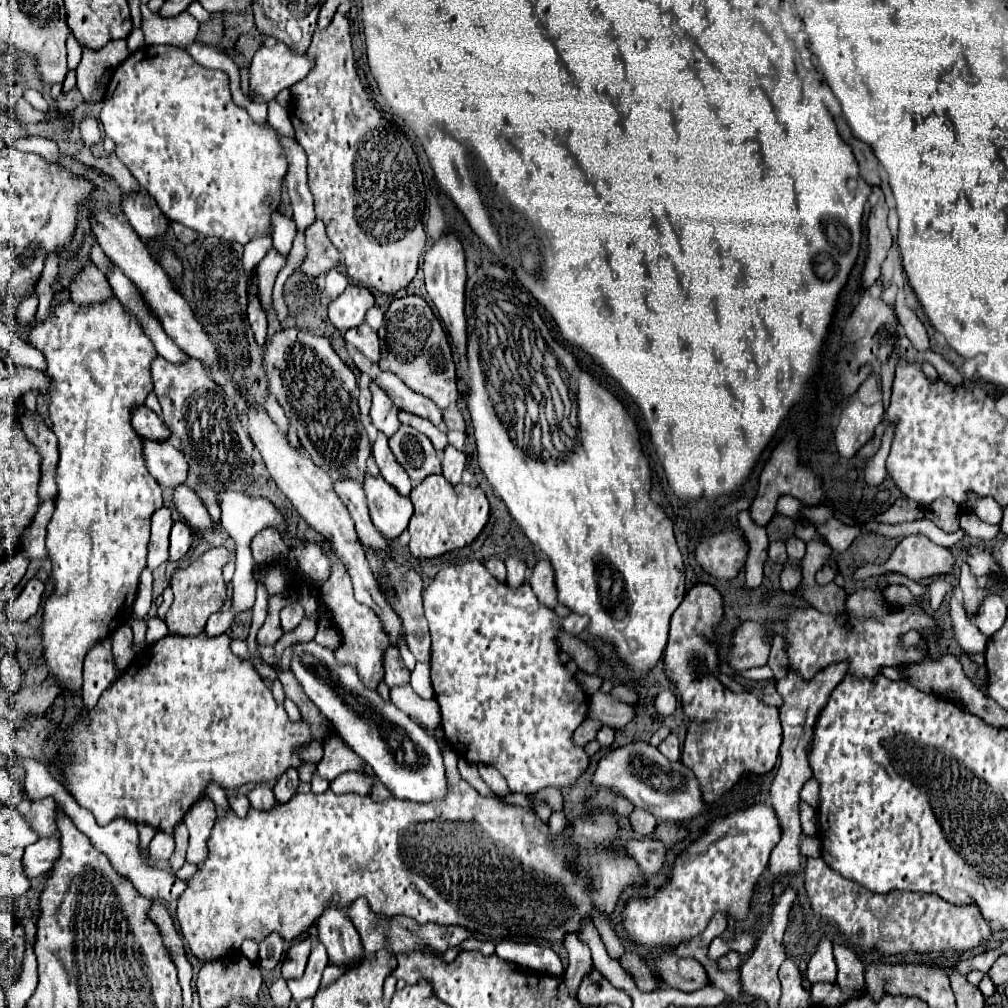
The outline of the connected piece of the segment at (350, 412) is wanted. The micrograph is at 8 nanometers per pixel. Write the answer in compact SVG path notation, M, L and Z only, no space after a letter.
M284 327L272 337L266 337L262 369L268 379L268 391L284 409L290 425L298 431L304 451L332 479L348 477L362 481L370 441L360 423L358 405L354 399L356 377L352 369L336 355L330 341L296 327Z

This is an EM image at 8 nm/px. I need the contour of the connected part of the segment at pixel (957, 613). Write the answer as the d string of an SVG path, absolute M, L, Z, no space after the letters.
M960 586L951 587L951 598L949 601L950 616L952 619L954 638L962 650L968 654L985 651L988 638L976 627L974 621L968 620L965 609L963 592Z

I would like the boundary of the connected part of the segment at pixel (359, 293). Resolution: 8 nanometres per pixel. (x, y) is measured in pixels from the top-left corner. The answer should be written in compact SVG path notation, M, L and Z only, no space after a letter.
M348 285L346 291L328 305L328 317L340 331L364 323L366 311L374 305L372 293L362 285Z

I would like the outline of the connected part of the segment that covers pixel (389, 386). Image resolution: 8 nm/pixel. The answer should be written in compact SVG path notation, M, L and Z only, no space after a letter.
M360 353L354 355L354 363L356 363L356 367L358 367L360 371L368 373L368 377L374 379L374 381L388 393L388 397L394 401L394 405L396 405L398 409L406 409L406 411L416 413L416 415L420 415L420 417L428 417L428 419L434 421L434 425L444 427L444 423L442 423L442 409L440 409L436 403L432 403L432 401L424 399L422 395L414 393L414 391L408 389L396 375L392 375L392 373L388 373L388 371L382 371L382 369L378 367L378 363L368 361L368 359L366 359L364 355L360 355Z

